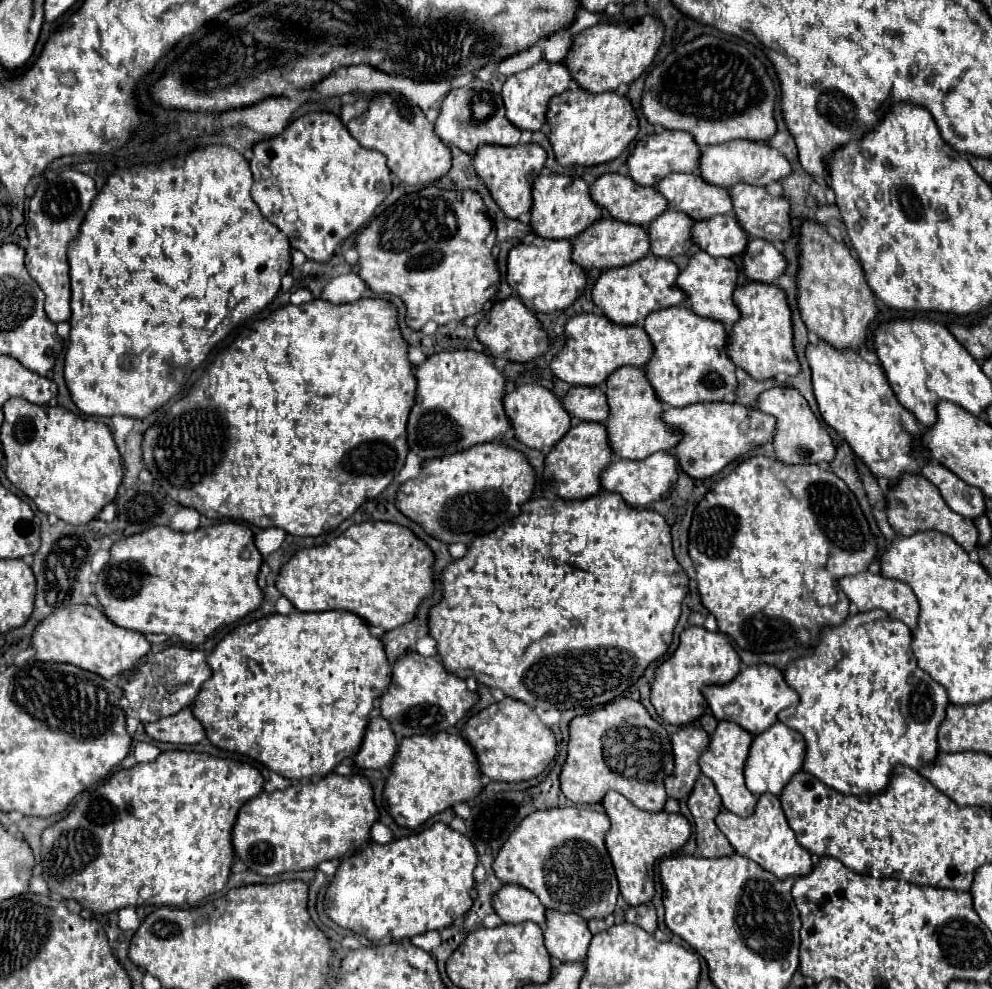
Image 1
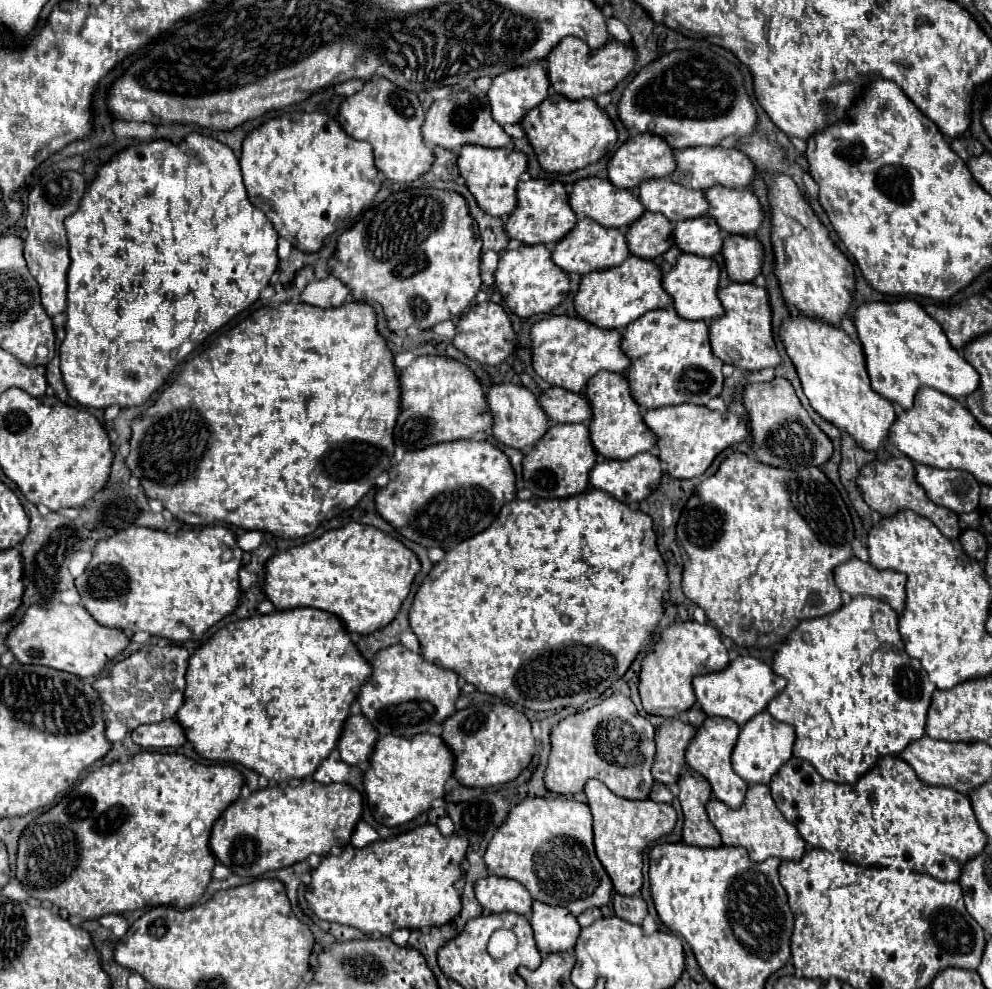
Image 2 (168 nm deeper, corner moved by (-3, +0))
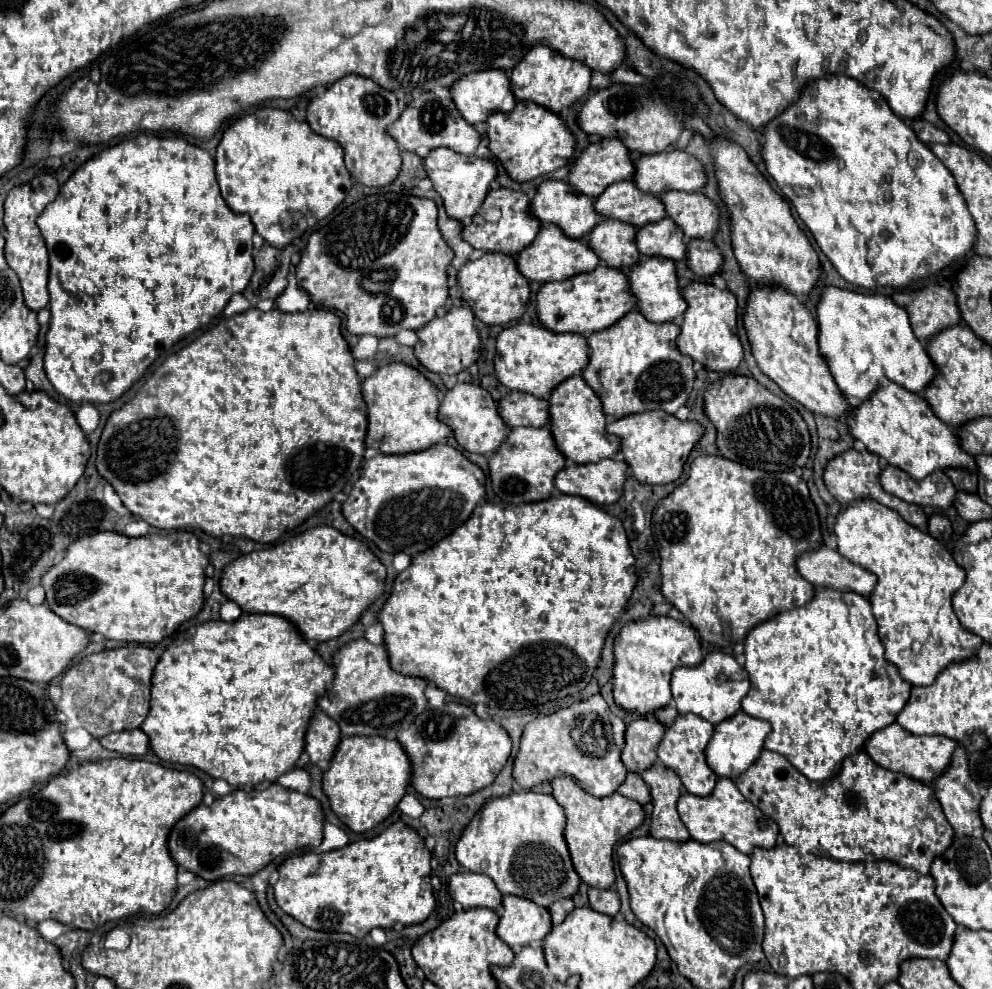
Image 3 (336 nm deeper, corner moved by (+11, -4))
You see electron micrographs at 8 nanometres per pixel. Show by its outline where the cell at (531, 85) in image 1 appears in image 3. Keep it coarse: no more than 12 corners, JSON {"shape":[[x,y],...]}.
{"shape":[[500,70],[452,84],[456,110],[472,126],[516,104]]}

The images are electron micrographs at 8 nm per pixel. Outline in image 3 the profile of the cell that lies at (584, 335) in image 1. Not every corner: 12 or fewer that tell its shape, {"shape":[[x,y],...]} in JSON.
{"shape":[[514,324],[496,338],[494,374],[544,398],[588,364],[578,334]]}

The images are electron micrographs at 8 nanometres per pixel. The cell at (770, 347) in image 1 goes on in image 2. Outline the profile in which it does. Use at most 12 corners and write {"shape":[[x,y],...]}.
{"shape":[[730,284],[714,356],[746,372],[782,364],[766,288]]}

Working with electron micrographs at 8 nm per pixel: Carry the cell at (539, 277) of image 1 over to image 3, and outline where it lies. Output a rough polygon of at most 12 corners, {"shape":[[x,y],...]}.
{"shape":[[494,252],[458,270],[460,298],[488,324],[518,320],[528,280]]}

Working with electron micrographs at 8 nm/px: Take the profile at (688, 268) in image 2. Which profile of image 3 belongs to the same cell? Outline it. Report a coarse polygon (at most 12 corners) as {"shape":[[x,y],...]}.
{"shape":[[654,256],[628,274],[636,308],[674,322],[688,308],[676,266]]}

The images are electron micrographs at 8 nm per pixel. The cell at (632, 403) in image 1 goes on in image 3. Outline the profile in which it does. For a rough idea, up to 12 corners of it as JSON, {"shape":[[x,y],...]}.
{"shape":[[580,374],[548,396],[556,448],[574,464],[612,458],[598,396]]}

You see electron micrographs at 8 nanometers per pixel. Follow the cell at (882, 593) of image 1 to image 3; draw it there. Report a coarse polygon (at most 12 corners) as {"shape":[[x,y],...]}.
{"shape":[[824,544],[796,568],[816,588],[870,596],[872,572]]}

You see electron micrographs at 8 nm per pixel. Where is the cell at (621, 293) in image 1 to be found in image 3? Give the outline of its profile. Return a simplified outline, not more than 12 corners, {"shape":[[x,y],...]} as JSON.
{"shape":[[616,268],[544,282],[536,314],[588,336],[634,308]]}

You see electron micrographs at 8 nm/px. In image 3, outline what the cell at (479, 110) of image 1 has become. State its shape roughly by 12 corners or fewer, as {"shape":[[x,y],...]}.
{"shape":[[446,88],[422,92],[388,134],[404,148],[472,156],[478,132]]}

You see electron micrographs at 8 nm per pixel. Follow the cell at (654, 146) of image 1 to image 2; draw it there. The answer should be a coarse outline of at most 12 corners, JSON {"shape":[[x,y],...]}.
{"shape":[[636,134],[614,152],[608,180],[632,190],[676,168],[662,136]]}

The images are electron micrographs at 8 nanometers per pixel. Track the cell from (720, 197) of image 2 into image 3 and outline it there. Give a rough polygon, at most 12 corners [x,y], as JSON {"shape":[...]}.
{"shape":[[702,192],[658,196],[686,238],[712,238],[720,212]]}

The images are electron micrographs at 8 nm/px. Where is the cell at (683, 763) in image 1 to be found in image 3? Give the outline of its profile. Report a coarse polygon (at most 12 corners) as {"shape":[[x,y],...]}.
{"shape":[[636,718],[624,732],[622,762],[642,774],[656,762],[664,726]]}

